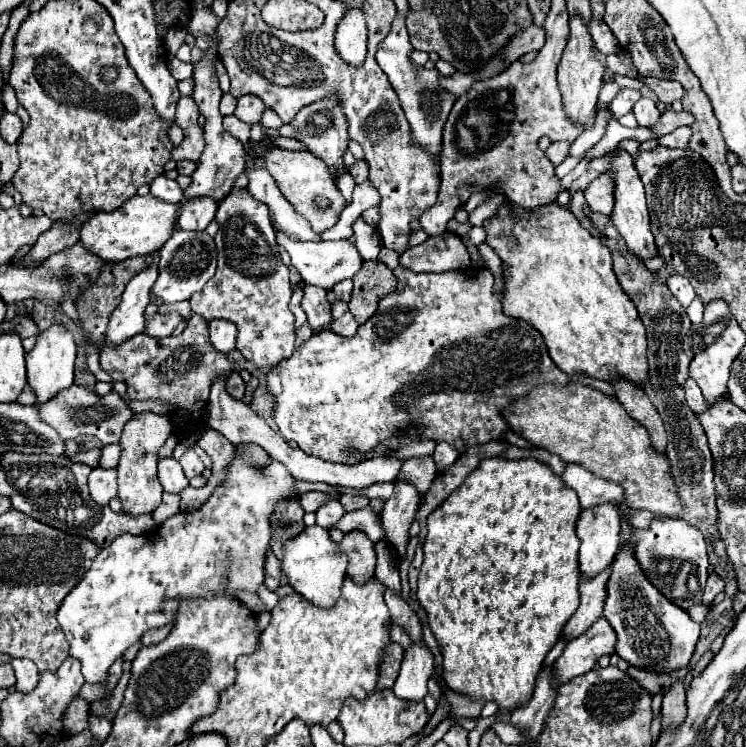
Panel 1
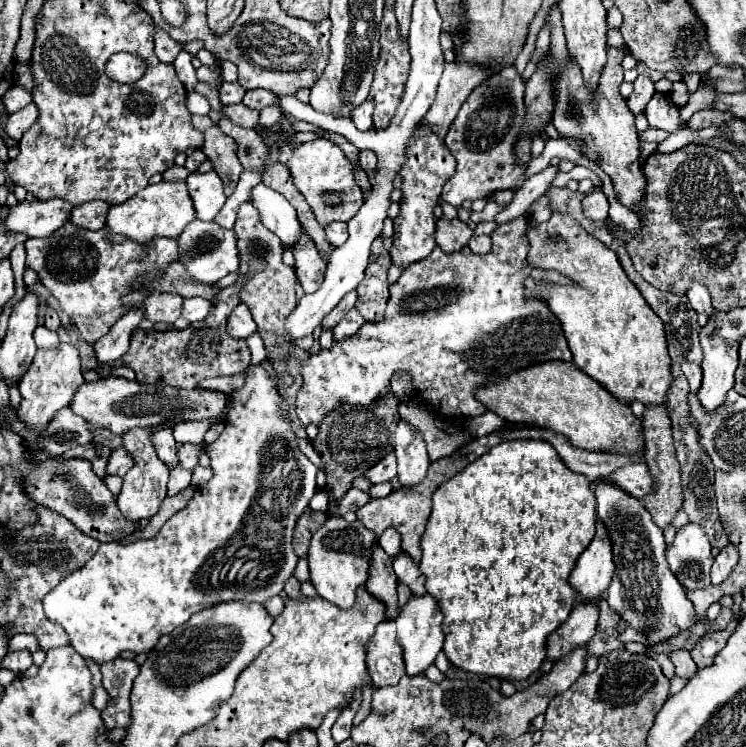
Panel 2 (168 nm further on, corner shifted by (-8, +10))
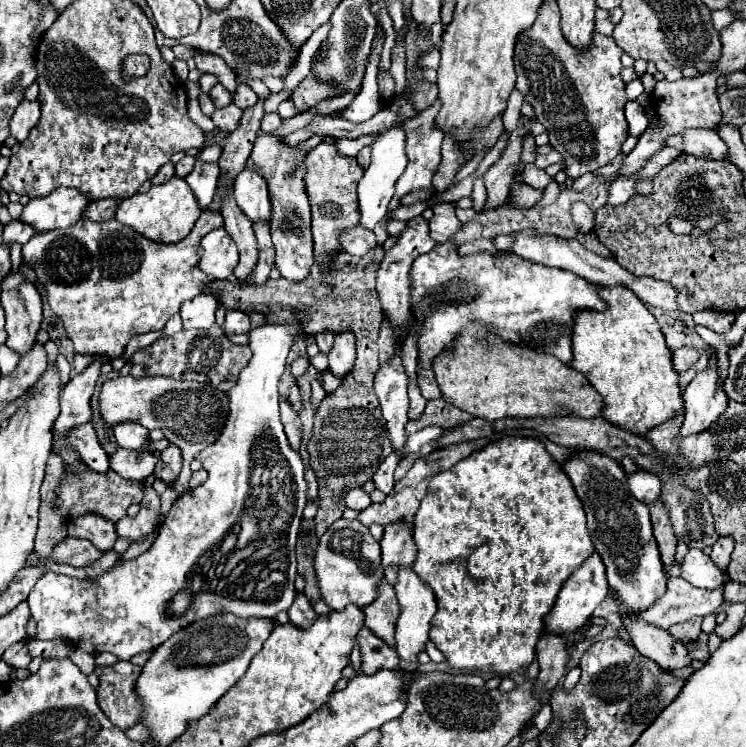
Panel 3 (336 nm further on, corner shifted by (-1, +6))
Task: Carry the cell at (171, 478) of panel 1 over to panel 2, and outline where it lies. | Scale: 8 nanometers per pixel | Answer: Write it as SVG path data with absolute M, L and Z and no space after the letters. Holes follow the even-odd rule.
M154 428L154 432L152 432L152 444L154 444L154 448L156 448L156 454L158 454L158 458L168 466L168 468L174 468L178 462L178 458L176 458L176 442L174 442L174 436L172 436L172 428Z

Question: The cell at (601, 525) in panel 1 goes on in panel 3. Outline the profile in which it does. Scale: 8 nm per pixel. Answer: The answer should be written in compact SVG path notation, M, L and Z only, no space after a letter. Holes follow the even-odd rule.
M593 552L561 586L561 592L557 596L557 602L551 610L551 616L547 616L547 632L557 632L557 634L569 634L581 628L593 614L593 610L603 602L603 598L609 594L607 578L605 578L605 566L601 562L601 556Z

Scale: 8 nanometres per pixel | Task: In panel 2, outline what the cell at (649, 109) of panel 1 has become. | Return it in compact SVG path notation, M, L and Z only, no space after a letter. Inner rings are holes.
M654 94L652 100L646 106L646 118L650 128L666 130L666 132L676 132L682 128L688 128L688 122L680 120L678 106L670 100L668 94Z

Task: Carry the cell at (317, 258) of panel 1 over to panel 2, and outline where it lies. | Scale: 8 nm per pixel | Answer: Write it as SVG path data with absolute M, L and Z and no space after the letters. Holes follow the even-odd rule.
M258 184L250 192L250 202L258 210L260 222L270 228L270 232L274 232L284 246L292 246L298 236L302 236L296 208L280 192Z

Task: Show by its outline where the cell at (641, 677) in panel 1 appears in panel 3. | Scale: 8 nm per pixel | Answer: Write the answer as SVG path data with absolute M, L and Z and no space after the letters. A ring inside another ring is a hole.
M691 618L683 624L675 624L669 628L669 634L679 642L693 642L701 634L701 618Z

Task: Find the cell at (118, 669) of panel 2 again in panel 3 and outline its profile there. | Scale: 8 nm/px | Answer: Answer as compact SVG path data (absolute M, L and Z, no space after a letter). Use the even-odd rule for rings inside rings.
M119 660L113 666L99 666L95 674L99 676L97 698L103 714L121 730L135 726L141 706L133 686L141 674L141 668Z

